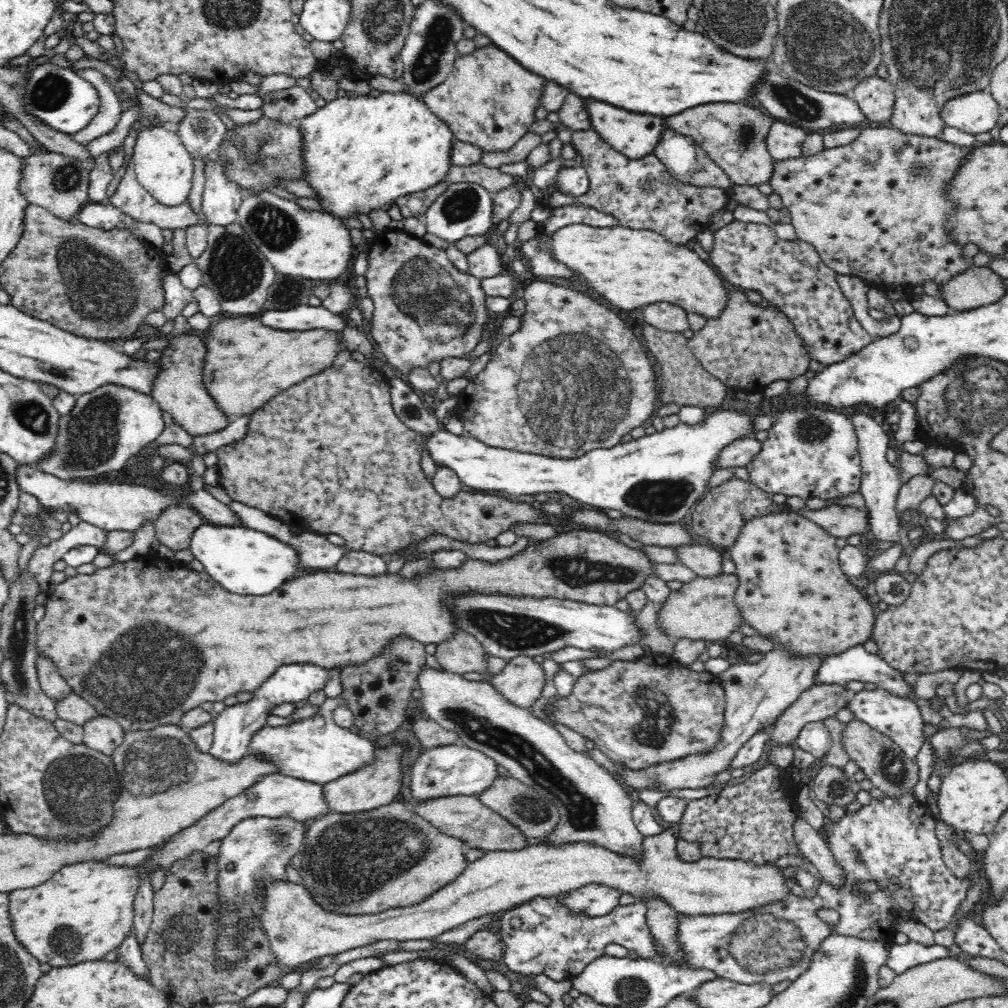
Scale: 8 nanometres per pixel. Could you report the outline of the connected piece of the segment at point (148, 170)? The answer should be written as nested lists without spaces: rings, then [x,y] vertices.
[[[162,125],[140,131],[134,146],[133,168],[137,181],[158,203],[175,207],[188,201],[194,176],[194,162],[176,131],[166,130]]]

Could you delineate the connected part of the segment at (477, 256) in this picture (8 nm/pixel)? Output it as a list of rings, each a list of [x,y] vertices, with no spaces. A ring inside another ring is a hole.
[[[485,244],[467,255],[468,272],[480,279],[487,279],[501,274],[504,264],[507,260],[498,253],[498,250]]]

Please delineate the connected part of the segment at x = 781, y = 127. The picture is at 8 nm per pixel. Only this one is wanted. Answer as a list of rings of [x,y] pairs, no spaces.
[[[776,121],[767,136],[767,148],[775,161],[802,157],[802,143],[809,135],[802,128]]]

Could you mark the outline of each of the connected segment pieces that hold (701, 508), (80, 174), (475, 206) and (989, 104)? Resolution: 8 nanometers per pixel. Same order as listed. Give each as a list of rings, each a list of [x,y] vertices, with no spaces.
[[[732,479],[716,488],[712,488],[706,496],[694,506],[692,510],[692,532],[707,544],[726,551],[735,544],[738,533],[750,520],[764,516],[767,512],[777,512],[789,509],[771,503],[770,496],[763,492],[756,484],[744,480]]]
[[[48,150],[34,153],[25,160],[21,191],[30,204],[45,208],[61,220],[70,221],[82,211],[82,208],[92,202],[88,194],[90,173],[89,163],[82,162],[80,158],[64,156]]]
[[[454,183],[442,191],[423,216],[427,232],[454,244],[465,236],[486,235],[492,225],[493,196],[478,183]]]
[[[986,87],[983,91],[950,99],[942,107],[940,116],[946,126],[975,136],[994,129],[1002,110]]]

